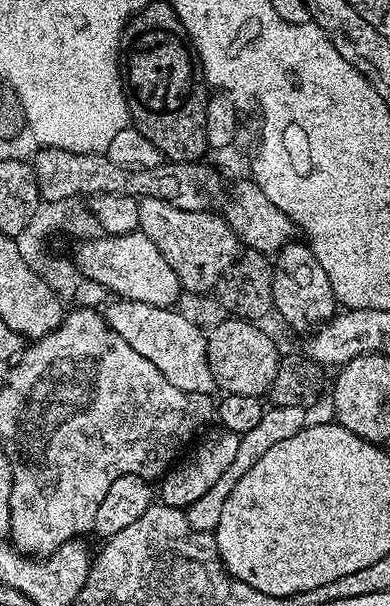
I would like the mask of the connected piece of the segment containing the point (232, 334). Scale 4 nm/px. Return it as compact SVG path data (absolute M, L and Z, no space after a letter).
M234 317L224 318L224 323L216 325L212 331L206 332L207 360L209 369L213 373L216 384L226 393L249 393L260 397L266 396L271 390L273 377L277 377L277 365L281 358L281 351L275 348L275 343L262 331L262 326L245 319Z

